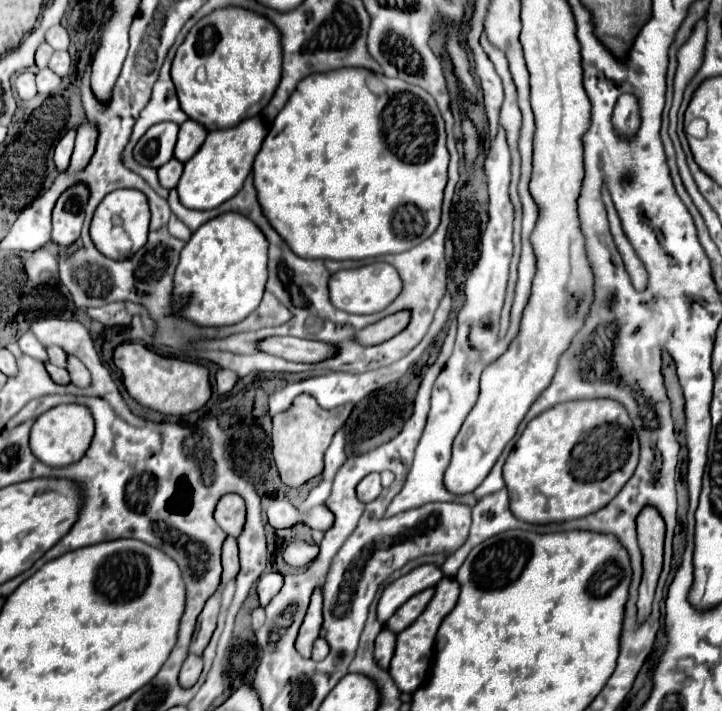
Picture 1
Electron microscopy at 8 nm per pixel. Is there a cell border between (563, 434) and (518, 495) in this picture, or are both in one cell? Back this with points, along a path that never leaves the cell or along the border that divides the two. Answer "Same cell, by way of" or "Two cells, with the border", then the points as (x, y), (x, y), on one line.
Same cell, by way of (563, 455)

